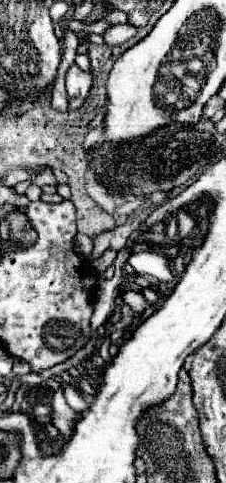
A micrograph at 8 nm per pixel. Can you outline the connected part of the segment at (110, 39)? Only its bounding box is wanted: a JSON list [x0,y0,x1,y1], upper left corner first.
[103,24,137,46]

